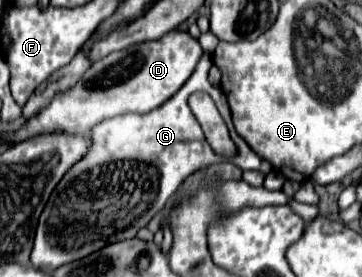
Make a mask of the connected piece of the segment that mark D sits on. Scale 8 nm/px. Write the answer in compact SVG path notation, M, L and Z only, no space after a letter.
M169 31L157 41L145 41L123 51L115 51L95 61L71 91L57 95L47 109L29 119L19 131L17 139L23 141L47 131L79 133L109 117L123 113L149 113L161 107L183 87L183 83L195 71L201 55L203 49L199 41L185 31Z

